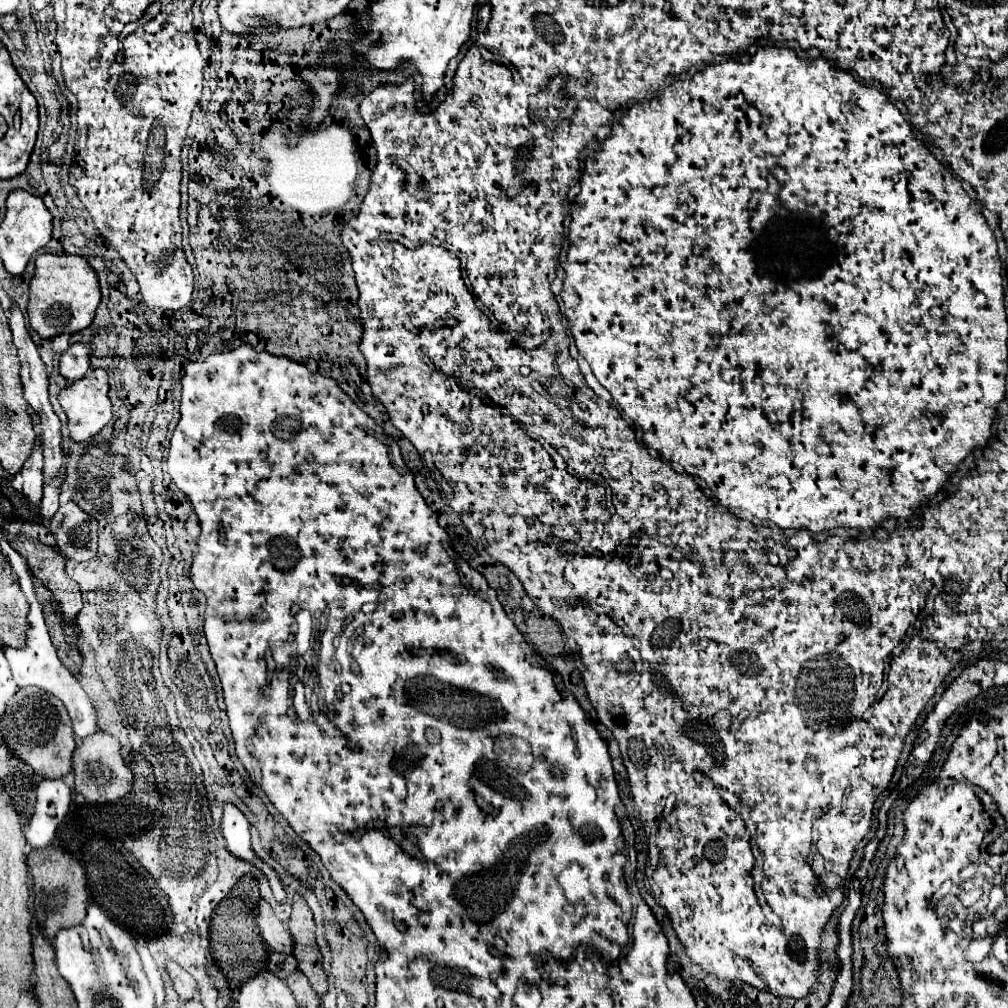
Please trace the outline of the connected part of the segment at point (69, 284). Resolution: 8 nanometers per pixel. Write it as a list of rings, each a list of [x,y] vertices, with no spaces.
[[[40,255],[36,259],[36,273],[30,281],[30,303],[28,303],[28,315],[30,325],[34,331],[40,333],[40,337],[50,339],[60,333],[76,333],[86,329],[100,305],[100,283],[96,277],[96,271],[82,255]]]

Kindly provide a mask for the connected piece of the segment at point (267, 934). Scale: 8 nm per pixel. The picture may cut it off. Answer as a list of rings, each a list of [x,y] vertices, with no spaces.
[[[260,899],[260,907],[258,907],[258,929],[270,949],[282,951],[288,955],[292,953],[292,935],[288,933],[286,923],[282,923],[274,915],[270,903],[264,899]]]

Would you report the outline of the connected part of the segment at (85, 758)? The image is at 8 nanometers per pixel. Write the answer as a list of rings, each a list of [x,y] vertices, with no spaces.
[[[104,731],[90,735],[84,739],[76,751],[74,751],[74,773],[76,773],[76,791],[92,803],[114,803],[132,791],[134,785],[134,773],[126,765],[122,751],[120,751],[120,741]]]

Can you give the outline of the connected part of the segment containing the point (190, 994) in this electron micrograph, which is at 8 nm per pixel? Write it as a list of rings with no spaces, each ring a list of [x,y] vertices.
[[[170,963],[170,965],[168,965],[168,975],[170,975],[170,971],[176,971],[176,975],[172,973],[172,979],[174,979],[174,989],[176,989],[176,993],[180,995],[180,999],[182,999],[182,1001],[194,999],[196,993],[198,993],[196,981],[194,981],[192,977],[188,977],[188,975],[184,973],[184,969],[178,967],[176,963]]]

